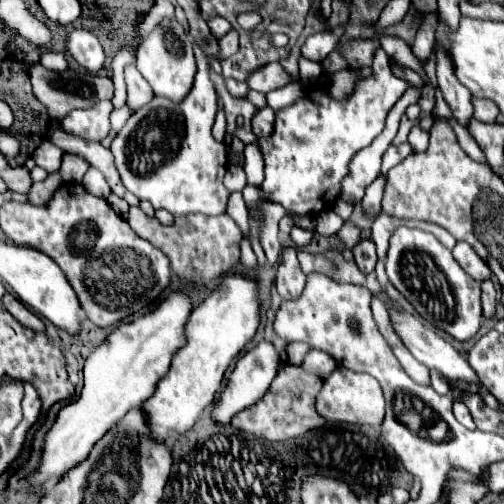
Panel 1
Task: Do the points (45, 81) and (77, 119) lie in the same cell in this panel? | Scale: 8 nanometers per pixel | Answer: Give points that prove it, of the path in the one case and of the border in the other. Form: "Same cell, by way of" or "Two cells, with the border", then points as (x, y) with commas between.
Two cells, with the border (59, 122), (63, 120), (72, 110), (88, 109), (89, 107), (91, 107), (91, 105), (94, 105), (99, 101), (112, 101)

